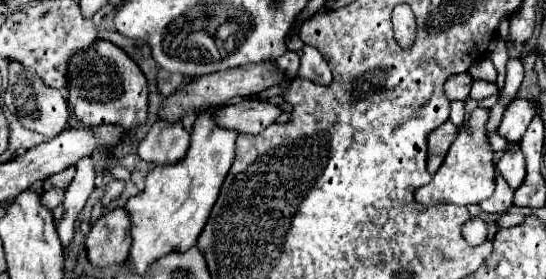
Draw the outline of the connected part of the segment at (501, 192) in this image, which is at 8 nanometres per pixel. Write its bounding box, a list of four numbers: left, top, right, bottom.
[480,176,514,214]

